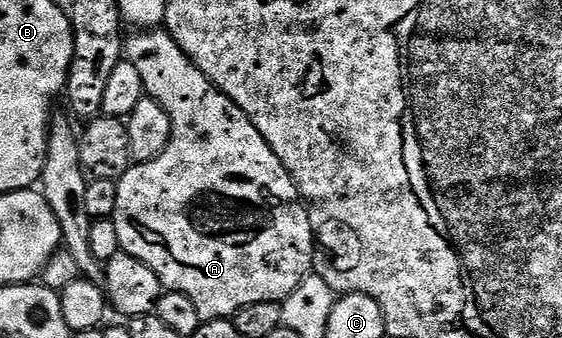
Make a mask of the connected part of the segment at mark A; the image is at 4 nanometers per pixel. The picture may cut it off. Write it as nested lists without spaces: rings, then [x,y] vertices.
[[[153,28],[132,32],[130,36],[127,35],[123,57],[130,64],[134,64],[134,68],[138,68],[138,76],[142,76],[145,95],[153,98],[158,104],[162,104],[162,108],[170,116],[172,139],[168,141],[166,148],[157,158],[129,166],[128,171],[117,181],[118,204],[114,208],[111,219],[114,228],[118,228],[121,251],[142,260],[142,264],[149,266],[158,276],[161,287],[165,291],[173,290],[174,292],[182,292],[182,296],[190,296],[194,308],[198,308],[198,316],[204,322],[213,322],[215,318],[231,319],[242,308],[246,308],[246,304],[283,303],[302,284],[314,266],[312,225],[308,219],[308,208],[304,205],[294,180],[288,175],[286,168],[278,160],[278,156],[274,156],[274,152],[270,148],[270,144],[266,144],[262,132],[258,132],[258,128],[254,128],[254,124],[248,119],[246,112],[242,112],[242,108],[238,108],[238,104],[234,104],[234,100],[230,100],[222,93],[184,55],[182,48],[178,48],[178,44],[172,39],[172,35],[168,33],[167,29]]]

